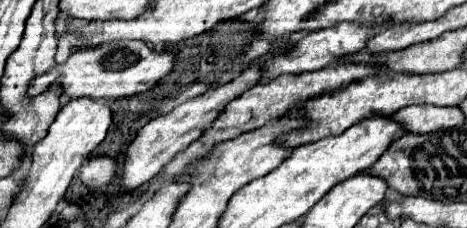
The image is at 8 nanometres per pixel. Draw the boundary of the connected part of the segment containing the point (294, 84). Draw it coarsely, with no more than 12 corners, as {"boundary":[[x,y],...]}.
{"boundary":[[335,63],[257,83],[199,141],[213,147],[381,71]]}

